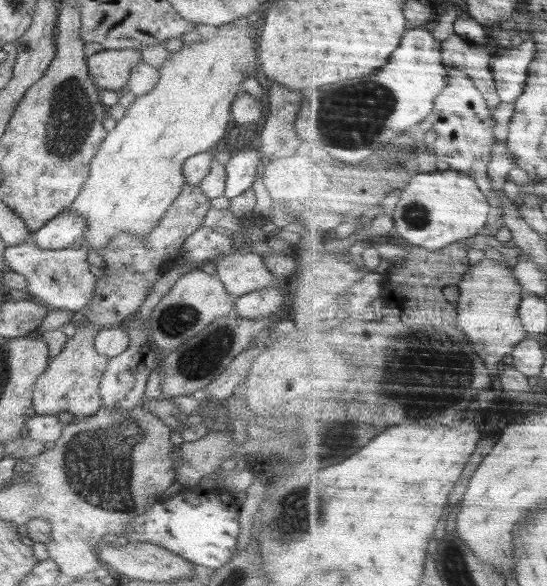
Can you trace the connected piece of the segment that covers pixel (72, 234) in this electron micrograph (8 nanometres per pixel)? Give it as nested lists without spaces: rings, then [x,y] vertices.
[[[70,210],[69,214],[62,212],[49,222],[46,222],[39,230],[30,234],[29,240],[34,242],[36,246],[40,246],[42,250],[60,250],[63,248],[70,248],[73,243],[76,243],[82,238],[84,232],[85,223],[82,221],[82,218],[79,218]]]

